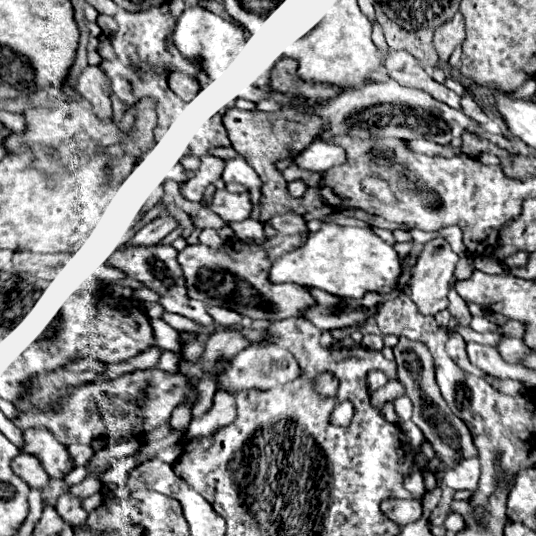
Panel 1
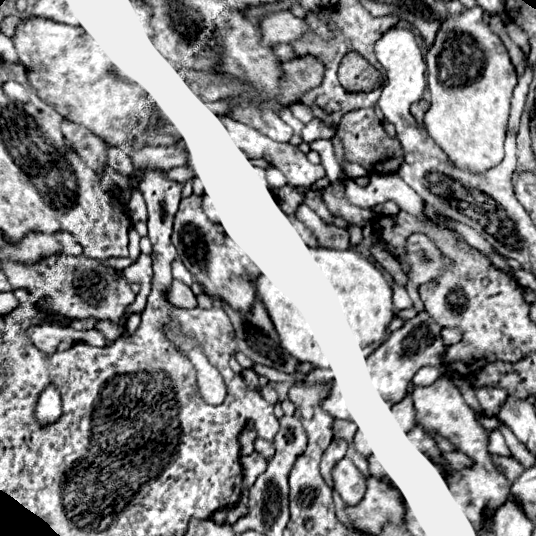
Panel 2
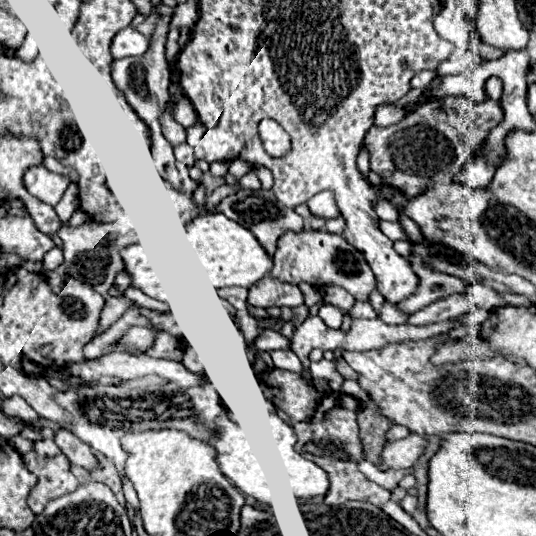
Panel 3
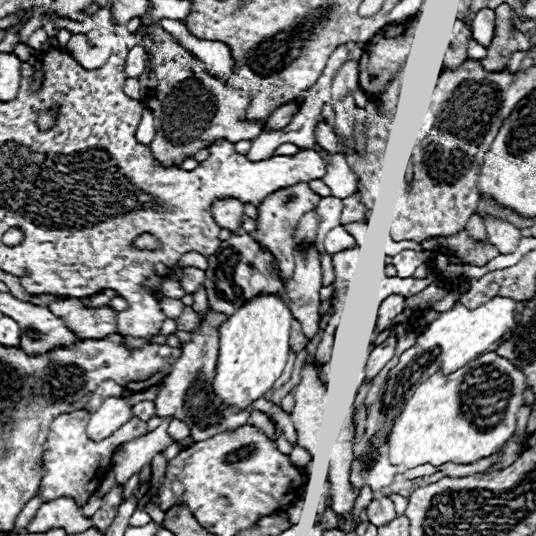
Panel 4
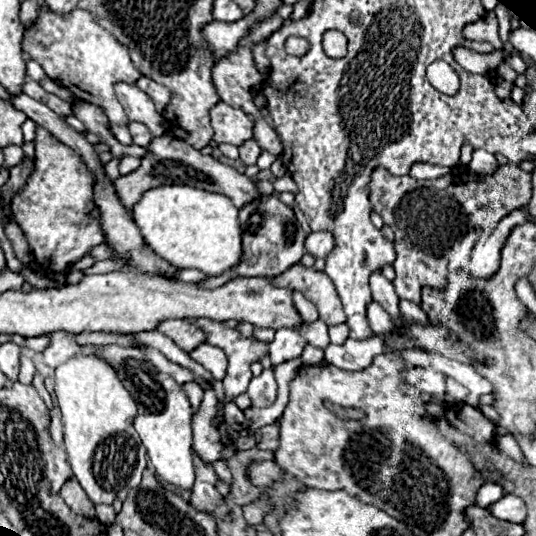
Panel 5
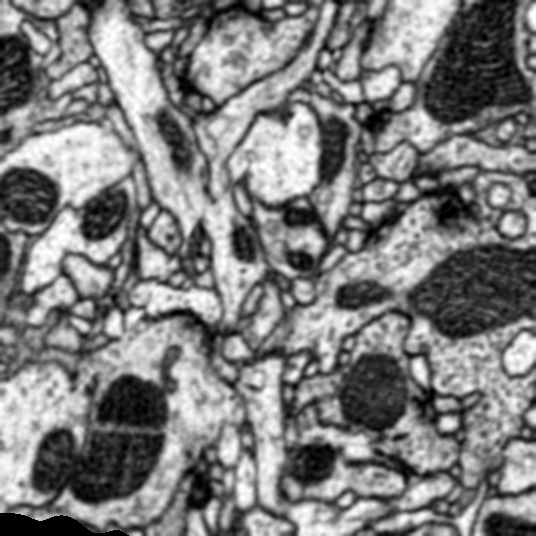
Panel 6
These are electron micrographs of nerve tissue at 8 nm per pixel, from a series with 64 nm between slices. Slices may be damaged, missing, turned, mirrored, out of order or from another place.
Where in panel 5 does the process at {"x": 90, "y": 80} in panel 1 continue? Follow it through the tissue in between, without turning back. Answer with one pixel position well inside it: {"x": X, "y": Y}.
{"x": 254, "y": 514}

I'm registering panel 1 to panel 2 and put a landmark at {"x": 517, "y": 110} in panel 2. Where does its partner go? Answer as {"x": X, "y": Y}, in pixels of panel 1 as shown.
{"x": 371, "y": 16}

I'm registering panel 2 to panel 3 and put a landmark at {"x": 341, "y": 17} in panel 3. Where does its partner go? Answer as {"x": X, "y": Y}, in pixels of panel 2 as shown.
{"x": 89, "y": 446}

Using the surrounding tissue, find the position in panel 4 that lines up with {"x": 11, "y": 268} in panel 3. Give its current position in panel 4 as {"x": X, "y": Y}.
{"x": 166, "y": 473}

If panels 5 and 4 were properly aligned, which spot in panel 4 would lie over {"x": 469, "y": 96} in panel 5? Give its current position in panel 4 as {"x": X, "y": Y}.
{"x": 71, "y": 84}

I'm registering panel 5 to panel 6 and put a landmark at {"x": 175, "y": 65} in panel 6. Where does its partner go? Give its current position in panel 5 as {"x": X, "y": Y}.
{"x": 32, "y": 269}

